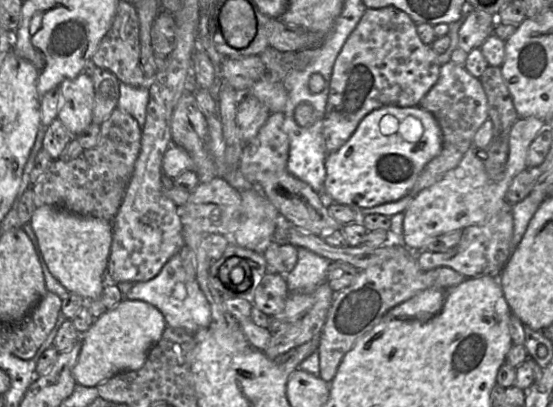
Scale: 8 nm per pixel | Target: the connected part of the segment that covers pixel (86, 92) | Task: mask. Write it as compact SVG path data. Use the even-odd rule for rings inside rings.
M80 73L76 78L66 79L60 84L61 105L57 118L62 121L73 137L92 123L95 90L92 77Z

